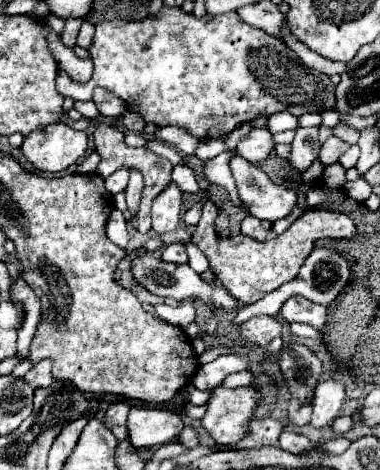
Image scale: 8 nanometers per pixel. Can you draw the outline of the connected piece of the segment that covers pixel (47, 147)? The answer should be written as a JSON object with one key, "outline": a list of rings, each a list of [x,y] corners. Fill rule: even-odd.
{"outline":[[[65,122],[49,124],[27,134],[21,150],[39,170],[61,172],[85,156],[87,132],[73,130]]]}

